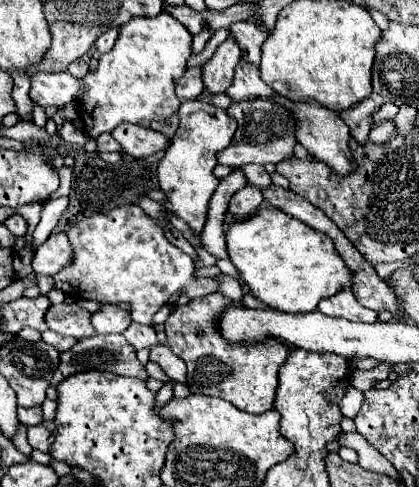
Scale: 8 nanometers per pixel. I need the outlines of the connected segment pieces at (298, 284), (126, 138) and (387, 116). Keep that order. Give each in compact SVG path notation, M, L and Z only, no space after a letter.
M265 208L245 222L235 222L227 232L227 252L251 292L267 306L283 312L313 312L319 300L353 286L353 270L339 256L333 240L277 208Z
M123 122L111 134L121 144L121 150L133 158L147 158L167 146L165 136L147 126Z
M383 104L375 114L373 114L373 126L381 124L381 122L387 122L387 120L393 120L397 116L399 108L395 104Z

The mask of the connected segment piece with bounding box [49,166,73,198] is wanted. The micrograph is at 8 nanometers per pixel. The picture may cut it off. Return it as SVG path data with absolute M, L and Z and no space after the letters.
M63 166L58 171L58 175L60 177L60 185L59 188L49 196L49 198L59 198L61 196L68 196L71 190L71 174L72 168L68 168Z

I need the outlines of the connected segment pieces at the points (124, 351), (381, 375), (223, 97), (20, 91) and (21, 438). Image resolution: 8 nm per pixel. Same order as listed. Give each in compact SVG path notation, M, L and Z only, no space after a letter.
M99 334L99 336L83 338L73 348L69 348L67 352L61 352L61 362L59 362L59 368L55 370L55 374L51 378L51 386L57 386L61 380L65 380L71 374L87 372L87 370L107 370L107 372L115 372L119 376L135 376L141 380L149 378L145 366L135 356L135 348L123 336L101 336Z
M379 364L377 368L371 368L371 370L355 370L351 384L353 384L357 390L367 392L367 390L371 390L377 382L385 380L387 374L389 374L389 370L391 370L389 364Z
M203 93L197 99L205 103L213 104L219 109L228 109L231 105L231 99L225 93L209 96Z
M13 76L15 86L13 86L13 100L17 106L17 114L21 116L21 120L31 122L33 118L33 100L29 98L29 88L31 88L31 80L29 76Z
M20 423L19 430L17 431L17 434L15 434L12 442L20 452L23 452L24 454L30 456L33 451L33 448L28 443L26 435L27 428Z

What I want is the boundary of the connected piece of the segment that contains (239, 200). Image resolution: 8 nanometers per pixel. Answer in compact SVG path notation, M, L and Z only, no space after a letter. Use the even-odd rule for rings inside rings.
M247 184L243 186L241 190L237 190L231 200L229 200L229 214L235 216L235 218L247 218L251 216L259 204L263 202L263 196L261 196L261 190Z

